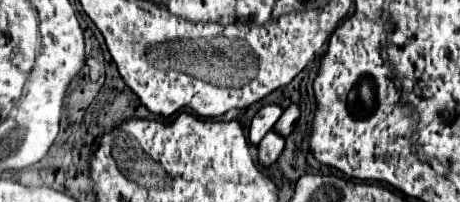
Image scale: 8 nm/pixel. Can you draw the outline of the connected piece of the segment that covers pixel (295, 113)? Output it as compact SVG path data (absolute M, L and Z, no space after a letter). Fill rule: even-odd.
M289 106L289 108L281 114L281 118L277 120L277 124L275 124L275 132L277 132L279 136L287 138L287 136L293 132L297 120L299 120L299 110L297 110L297 106Z

